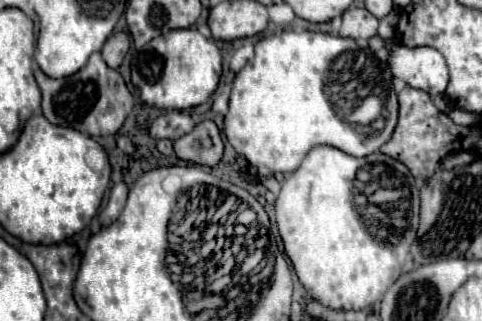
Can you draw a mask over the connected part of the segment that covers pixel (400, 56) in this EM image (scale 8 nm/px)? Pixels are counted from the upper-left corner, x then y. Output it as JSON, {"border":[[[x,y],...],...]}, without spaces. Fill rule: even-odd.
{"border":[[[386,40],[386,48],[390,50],[390,66],[396,78],[430,96],[446,92],[450,74],[444,56],[438,50],[428,46],[406,48],[394,40]]]}

